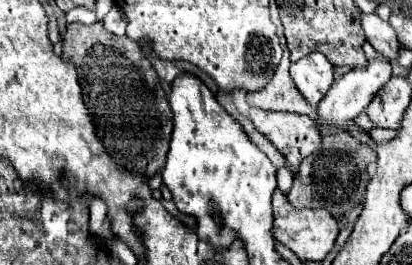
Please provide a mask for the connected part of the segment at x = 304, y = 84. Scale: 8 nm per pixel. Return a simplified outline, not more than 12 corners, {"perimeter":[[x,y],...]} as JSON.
{"perimeter":[[322,53],[292,63],[290,75],[316,107],[334,81]]}

